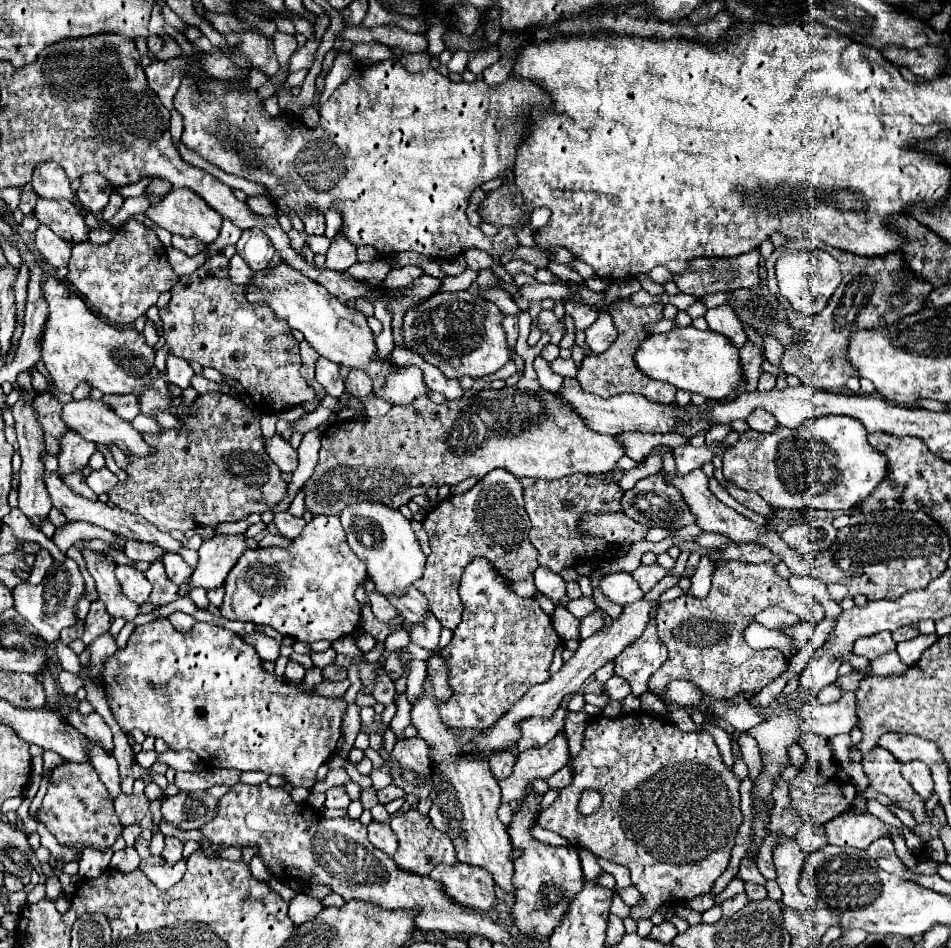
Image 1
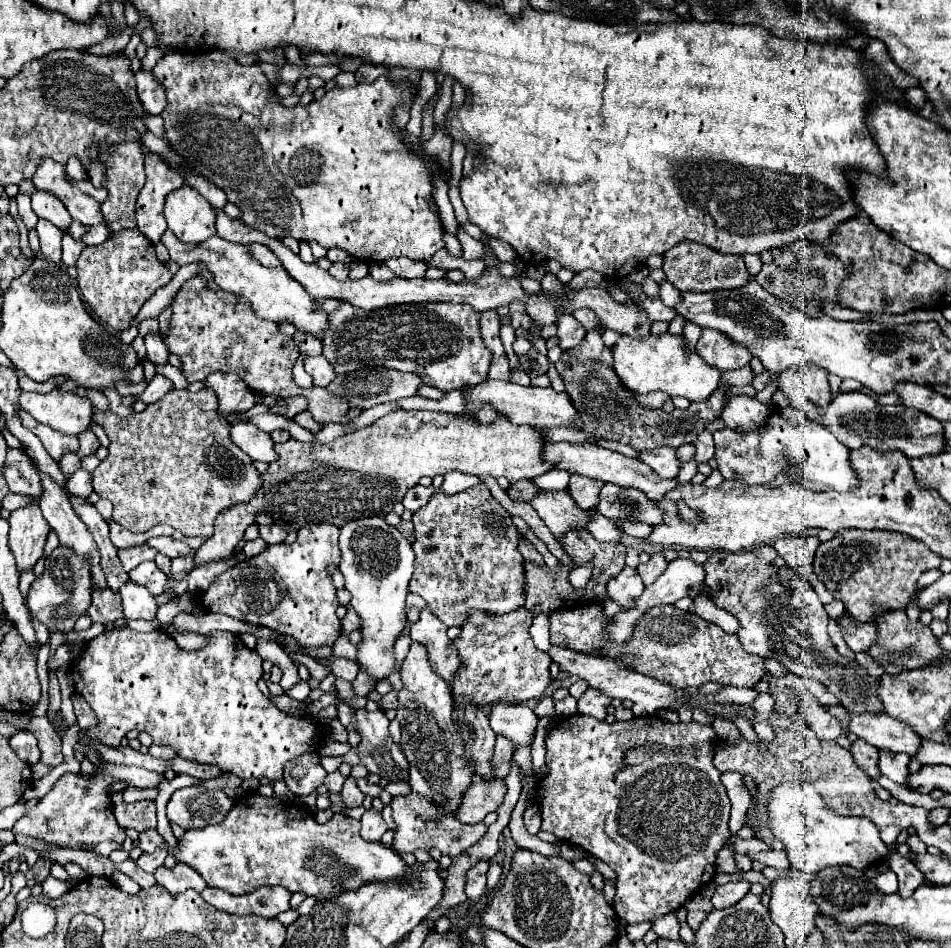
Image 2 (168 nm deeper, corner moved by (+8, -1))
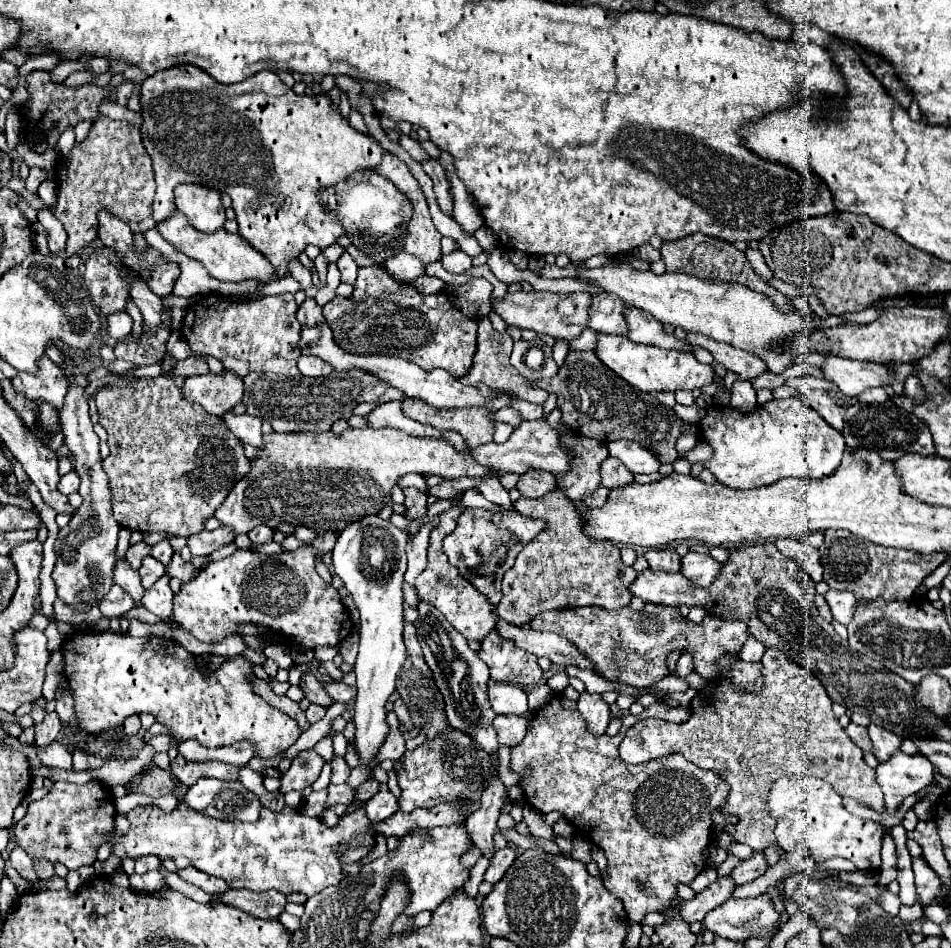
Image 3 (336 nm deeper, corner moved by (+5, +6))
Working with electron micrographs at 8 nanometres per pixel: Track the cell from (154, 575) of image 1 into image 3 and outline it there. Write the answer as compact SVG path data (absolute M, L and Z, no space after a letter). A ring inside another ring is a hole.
M147 556L147 558L143 560L143 566L139 568L141 584L143 584L145 588L151 588L151 586L163 576L163 572L165 572L165 566L163 566L161 562L157 562L155 558Z

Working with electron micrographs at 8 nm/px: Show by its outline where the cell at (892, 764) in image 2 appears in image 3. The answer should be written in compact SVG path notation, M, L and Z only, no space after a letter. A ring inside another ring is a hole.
M869 724L869 738L873 742L873 754L879 762L885 762L901 744L901 738L895 732L877 724Z

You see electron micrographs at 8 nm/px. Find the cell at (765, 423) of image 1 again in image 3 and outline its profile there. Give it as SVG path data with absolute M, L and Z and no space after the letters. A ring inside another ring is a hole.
M735 380L733 388L731 388L731 406L741 410L741 412L751 412L755 410L755 390L751 386L751 382L743 382L743 380Z

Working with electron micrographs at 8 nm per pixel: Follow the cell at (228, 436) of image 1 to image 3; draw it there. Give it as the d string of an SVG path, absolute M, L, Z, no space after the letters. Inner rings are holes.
M143 378L123 388L99 388L95 394L99 424L109 434L111 454L103 460L113 492L113 516L127 530L165 532L169 536L191 536L205 528L205 522L223 504L233 484L251 470L241 442L227 430L221 418L207 414L201 406L183 398L181 388L167 378Z

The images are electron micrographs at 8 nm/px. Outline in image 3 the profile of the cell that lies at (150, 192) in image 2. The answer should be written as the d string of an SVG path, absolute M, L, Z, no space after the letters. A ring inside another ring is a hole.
M185 64L171 70L161 70L143 80L141 120L139 132L145 150L153 160L157 182L157 194L153 202L153 218L157 224L169 218L169 214L175 210L173 188L177 184L195 182L219 192L227 192L233 200L233 208L227 208L227 218L235 220L233 210L237 210L239 236L245 238L255 250L263 252L263 256L279 270L279 278L283 278L289 274L289 262L297 260L309 244L323 250L345 234L339 218L335 214L327 214L319 206L317 192L347 178L359 168L369 168L389 178L413 202L413 218L407 234L403 236L405 252L415 254L423 264L441 260L441 234L431 220L423 190L409 168L397 156L383 152L373 136L353 130L331 104L329 96L297 96L279 80L275 72L269 70L263 70L235 86L223 86L213 82L213 78L203 70Z

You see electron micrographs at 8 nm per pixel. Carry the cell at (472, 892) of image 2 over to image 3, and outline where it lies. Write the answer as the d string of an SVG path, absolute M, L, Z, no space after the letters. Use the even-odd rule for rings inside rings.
M509 846L497 850L493 860L489 862L489 868L485 872L485 880L491 884L499 882L503 878L503 874L507 872L507 868L513 864L513 860L515 860L515 850L511 850Z

